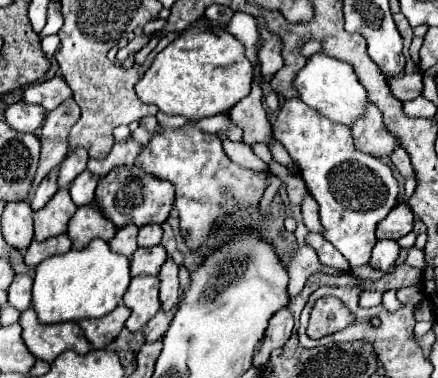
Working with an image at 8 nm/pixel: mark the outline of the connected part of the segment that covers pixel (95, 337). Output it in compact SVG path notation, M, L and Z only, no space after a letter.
M118 304L108 316L100 320L80 320L78 324L84 330L92 348L98 350L98 348L106 348L120 334L128 316L130 316L130 308L126 308L124 304Z

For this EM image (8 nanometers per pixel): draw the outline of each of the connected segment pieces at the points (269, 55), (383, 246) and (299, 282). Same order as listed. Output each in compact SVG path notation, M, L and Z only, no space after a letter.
M262 22L260 24L260 34L262 34L262 48L258 52L258 58L260 58L260 68L262 68L262 80L266 82L278 68L282 68L282 56L280 56L280 48L282 48L282 42L272 36Z
M378 240L374 250L372 250L372 258L370 258L370 266L380 270L380 272L388 272L394 264L396 264L396 258L398 258L398 250L400 246L392 240Z
M300 246L292 254L292 258L288 260L286 270L288 270L288 278L290 278L288 280L288 294L290 296L300 294L306 278L310 274L314 274L314 272L326 272L326 274L332 274L332 276L342 276L344 274L344 270L338 270L338 268L332 268L332 266L324 266L310 246Z

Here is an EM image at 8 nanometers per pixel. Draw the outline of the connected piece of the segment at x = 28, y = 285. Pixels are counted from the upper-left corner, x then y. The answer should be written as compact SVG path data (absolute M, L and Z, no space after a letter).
M16 276L8 290L8 306L16 310L26 310L32 302L32 278L28 276Z

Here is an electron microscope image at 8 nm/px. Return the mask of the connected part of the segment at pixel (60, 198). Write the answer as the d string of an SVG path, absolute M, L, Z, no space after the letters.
M58 190L52 200L34 212L34 240L42 242L52 236L64 234L68 228L68 220L76 212L76 204L72 202L68 190Z

